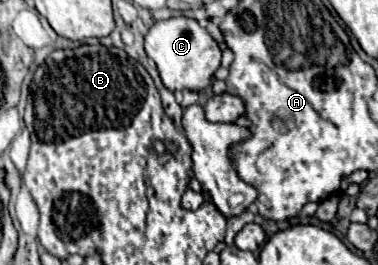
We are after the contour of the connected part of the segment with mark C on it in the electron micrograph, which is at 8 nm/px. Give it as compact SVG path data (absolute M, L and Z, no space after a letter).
M168 18L152 24L152 28L146 34L144 50L148 58L152 58L158 66L160 78L166 88L174 90L202 90L212 82L214 72L220 66L220 48L216 40L192 18Z

